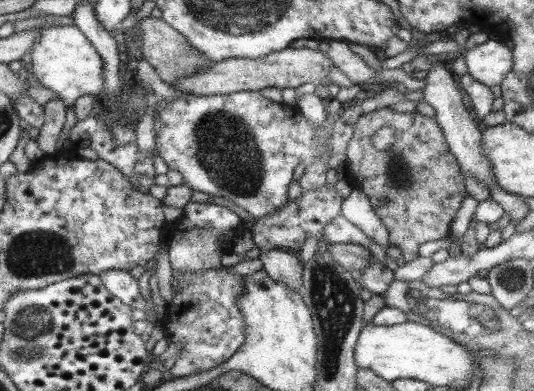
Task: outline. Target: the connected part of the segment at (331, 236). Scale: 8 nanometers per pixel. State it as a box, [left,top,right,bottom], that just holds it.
[322,214,386,266]

